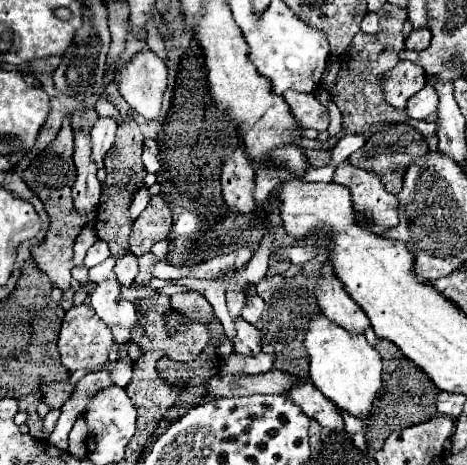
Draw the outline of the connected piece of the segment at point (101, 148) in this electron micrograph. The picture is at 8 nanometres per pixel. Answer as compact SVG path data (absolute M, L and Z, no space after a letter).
M99 117L97 123L91 129L91 139L93 139L93 161L97 167L103 167L103 155L109 151L109 147L115 141L115 131L117 131L117 121L113 117Z

